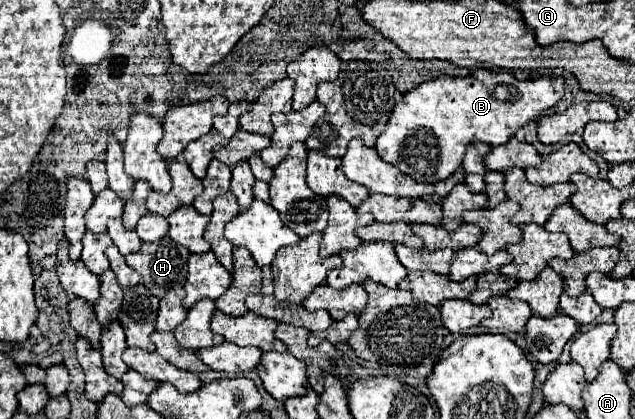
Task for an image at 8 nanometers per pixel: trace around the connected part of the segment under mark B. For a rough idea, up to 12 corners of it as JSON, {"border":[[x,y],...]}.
{"border":[[476,69],[404,93],[376,139],[420,183],[502,145],[564,97],[562,77]]}

